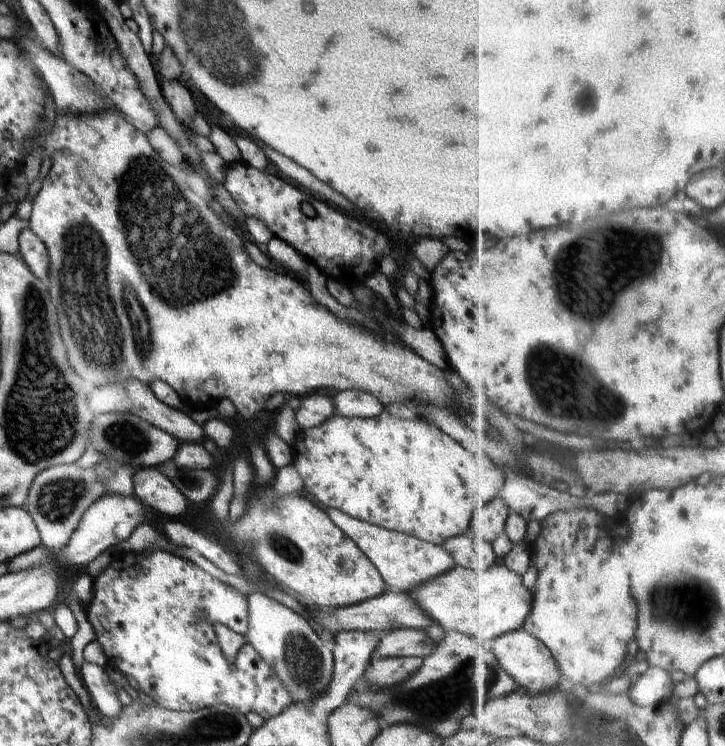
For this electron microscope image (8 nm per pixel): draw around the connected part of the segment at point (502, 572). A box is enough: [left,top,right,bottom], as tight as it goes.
[408,561,535,642]

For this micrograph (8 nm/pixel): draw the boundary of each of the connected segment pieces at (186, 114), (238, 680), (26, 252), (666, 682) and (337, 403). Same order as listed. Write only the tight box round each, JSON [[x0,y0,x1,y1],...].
[[161,80,197,129],[86,551,293,720],[19,228,50,286],[629,665,676,708],[332,390,384,418]]

